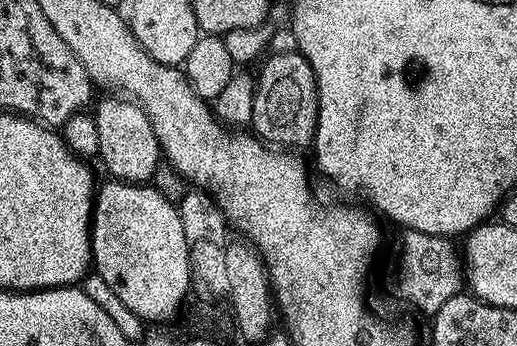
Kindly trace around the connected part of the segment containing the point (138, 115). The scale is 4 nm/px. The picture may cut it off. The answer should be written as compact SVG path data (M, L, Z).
M104 96L100 103L95 103L94 117L96 119L96 127L98 128L98 155L99 161L104 161L104 166L109 170L111 177L117 182L138 182L148 184L153 181L152 177L156 174L160 162L162 166L162 155L160 153L160 145L154 136L154 128L150 124L150 120L146 116L146 112L141 106L136 105L131 100L125 100L120 96Z

